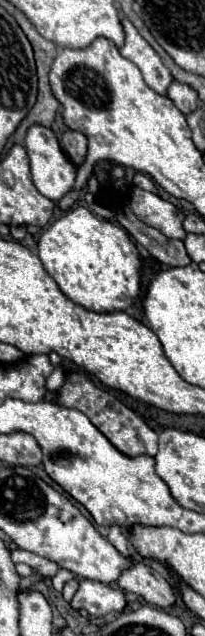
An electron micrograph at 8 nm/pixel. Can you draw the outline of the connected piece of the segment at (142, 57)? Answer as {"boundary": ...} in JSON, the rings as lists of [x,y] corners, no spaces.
{"boundary":[[[123,19],[123,29],[125,29],[125,45],[119,49],[119,53],[139,67],[145,83],[155,93],[167,95],[167,89],[173,83],[171,71],[163,65],[155,49],[139,35],[139,31],[131,25],[131,21]]]}

